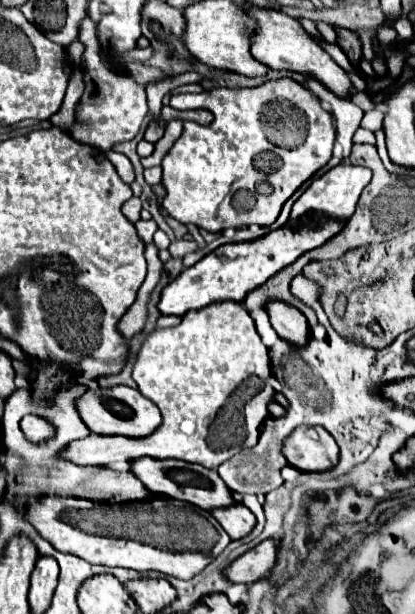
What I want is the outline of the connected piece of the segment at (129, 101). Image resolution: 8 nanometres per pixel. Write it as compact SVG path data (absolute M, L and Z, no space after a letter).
M89 18L83 20L81 24L79 40L85 46L83 52L85 92L75 106L75 120L69 128L69 134L73 136L73 140L81 144L89 144L105 152L111 150L115 144L133 140L137 136L141 122L147 116L147 98L145 98L145 90L139 84L135 84L121 68L109 64L107 56L99 48L95 24Z

